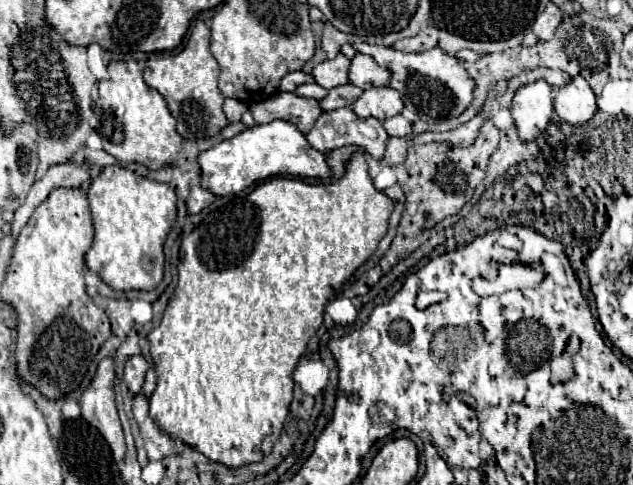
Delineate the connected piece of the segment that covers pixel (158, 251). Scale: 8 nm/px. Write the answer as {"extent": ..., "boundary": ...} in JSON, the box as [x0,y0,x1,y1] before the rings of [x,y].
{"extent":[86,166,176,290],"boundary":[[[122,166],[104,168],[88,190],[94,242],[86,252],[86,266],[114,290],[154,290],[164,278],[164,242],[176,224],[176,194],[168,184],[158,184]]]}

